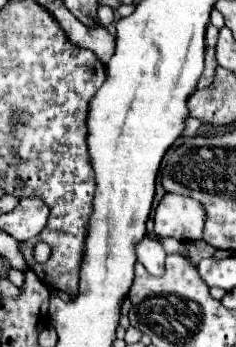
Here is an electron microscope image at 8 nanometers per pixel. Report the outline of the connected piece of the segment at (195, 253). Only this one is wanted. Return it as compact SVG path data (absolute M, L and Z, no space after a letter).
M196 240L196 242L184 242L184 246L186 246L186 250L188 250L188 260L190 260L192 264L198 264L202 258L212 256L212 254L216 252L214 248L210 248L208 244L204 244L202 240Z

